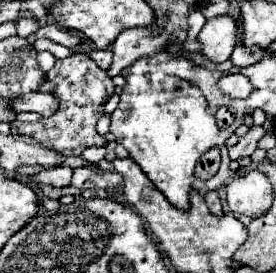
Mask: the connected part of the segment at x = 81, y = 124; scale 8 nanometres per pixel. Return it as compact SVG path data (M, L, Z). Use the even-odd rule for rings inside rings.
M75 53L67 59L57 59L55 67L47 73L47 81L55 83L53 95L59 99L57 111L51 117L41 117L35 123L19 123L17 133L33 137L35 141L39 141L39 145L47 149L75 157L81 155L87 147L107 145L107 141L95 131L95 123L103 115L103 107L115 89L113 83L109 83L109 75L103 69L99 69L89 55Z

